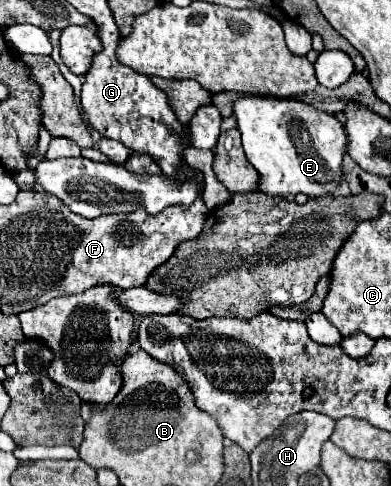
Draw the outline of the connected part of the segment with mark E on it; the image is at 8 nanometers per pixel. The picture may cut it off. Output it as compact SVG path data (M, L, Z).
M267 96L239 98L235 102L235 116L239 122L239 132L243 136L243 150L247 154L247 160L259 172L259 182L257 182L259 192L273 198L277 196L293 198L297 194L319 198L319 196L329 196L339 188L343 180L341 162L343 156L347 154L347 134L339 118L299 100L287 100L287 98L283 100L283 98L267 98Z

